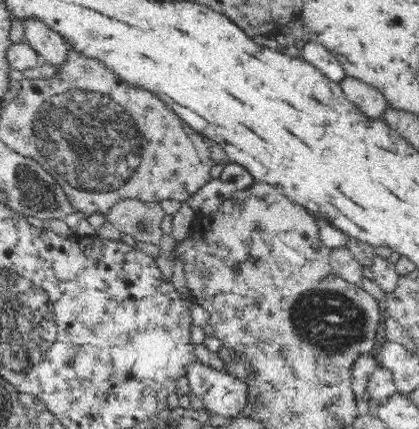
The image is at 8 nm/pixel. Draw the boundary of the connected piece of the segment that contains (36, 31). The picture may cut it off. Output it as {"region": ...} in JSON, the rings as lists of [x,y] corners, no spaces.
{"region":[[[22,18],[24,27],[24,41],[39,54],[41,62],[52,66],[62,64],[66,60],[66,44],[63,43],[60,34],[52,30],[43,20],[39,18]]]}

